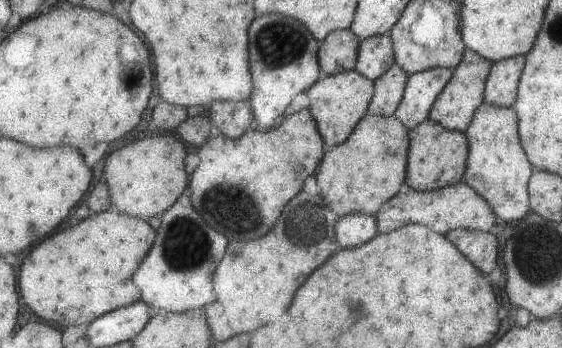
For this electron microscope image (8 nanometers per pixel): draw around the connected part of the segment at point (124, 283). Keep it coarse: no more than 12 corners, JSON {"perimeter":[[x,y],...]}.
{"perimeter":[[113,209],[39,244],[24,302],[59,326],[142,299],[158,230]]}

